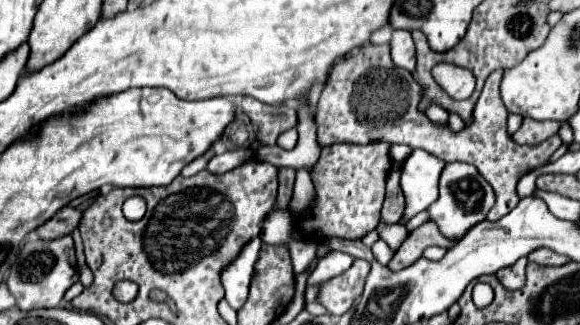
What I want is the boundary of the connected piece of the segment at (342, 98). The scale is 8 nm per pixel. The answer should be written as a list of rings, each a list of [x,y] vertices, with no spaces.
[[[364,44],[356,56],[336,62],[330,72],[322,96],[316,106],[318,144],[332,146],[336,142],[370,144],[384,140],[388,144],[406,144],[410,148],[422,148],[444,162],[468,162],[492,184],[496,192],[496,204],[488,214],[488,220],[500,220],[518,204],[516,186],[520,178],[544,166],[550,156],[562,146],[558,134],[542,142],[542,146],[518,146],[506,132],[506,112],[500,95],[503,69],[495,70],[488,76],[484,90],[478,98],[472,122],[460,132],[452,132],[448,126],[434,124],[424,112],[418,110],[421,87],[404,68],[390,64],[390,46]]]

